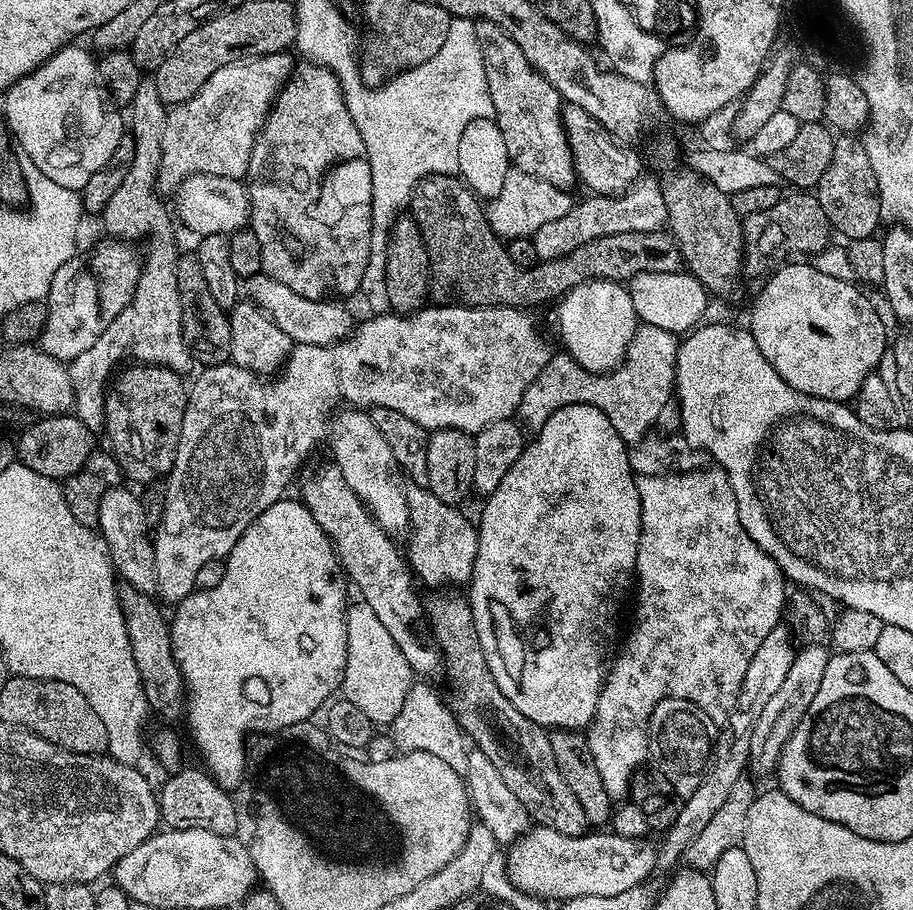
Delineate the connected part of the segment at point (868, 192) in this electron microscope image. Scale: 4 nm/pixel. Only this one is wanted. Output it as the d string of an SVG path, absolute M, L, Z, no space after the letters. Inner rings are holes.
M852 134L836 136L834 158L830 158L830 166L826 166L826 174L822 174L820 183L816 185L814 194L826 210L826 218L833 229L845 236L845 241L866 239L877 235L876 227L882 224L882 193L874 178L874 166L870 166L868 145Z

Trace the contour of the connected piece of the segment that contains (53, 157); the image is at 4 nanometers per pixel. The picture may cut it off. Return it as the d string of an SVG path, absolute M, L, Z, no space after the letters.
M76 47L58 50L42 66L8 87L2 96L2 118L7 122L19 151L30 154L30 162L34 162L34 166L38 166L38 170L42 170L46 178L58 182L58 186L66 186L66 190L80 192L86 182L90 182L91 176L98 174L98 170L102 170L102 166L110 162L114 150L125 139L126 120L125 117L124 120L120 117L121 109L108 95L108 89L100 80L100 70L94 56L92 60L93 53L87 47Z

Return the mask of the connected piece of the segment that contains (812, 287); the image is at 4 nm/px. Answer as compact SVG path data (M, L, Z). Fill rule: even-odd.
M812 262L785 263L775 269L763 284L764 289L752 304L750 331L754 342L758 342L758 350L762 350L774 370L778 370L780 377L794 386L794 390L807 396L841 402L855 398L862 382L881 367L883 356L886 356L884 320L876 317L874 309L868 308L868 300L859 292L860 288L853 281L840 281L822 274Z

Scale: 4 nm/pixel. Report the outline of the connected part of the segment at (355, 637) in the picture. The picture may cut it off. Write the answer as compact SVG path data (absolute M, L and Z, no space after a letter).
M363 602L349 603L346 614L346 670L342 685L343 699L354 702L373 726L390 726L402 710L402 702L414 683L414 673L406 654L398 650L398 642L390 638L386 626Z

